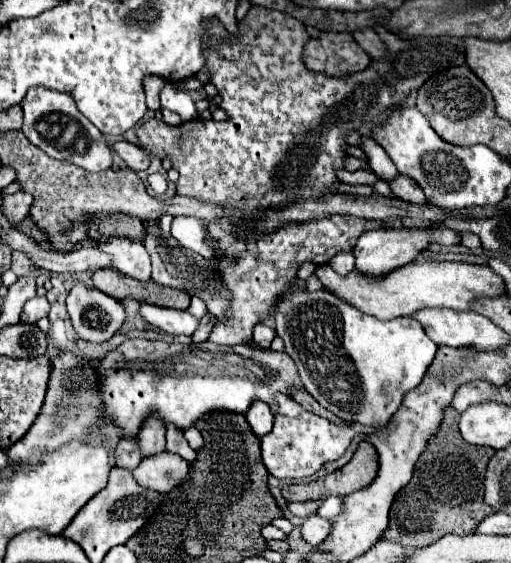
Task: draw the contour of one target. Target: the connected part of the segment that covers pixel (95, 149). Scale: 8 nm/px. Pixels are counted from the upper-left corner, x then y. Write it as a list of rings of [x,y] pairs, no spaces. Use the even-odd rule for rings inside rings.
[[[32,87],[28,89],[20,107],[24,111],[22,133],[52,159],[62,159],[88,171],[106,171],[112,167],[112,151],[106,145],[104,135],[78,111],[74,99],[68,93]]]

